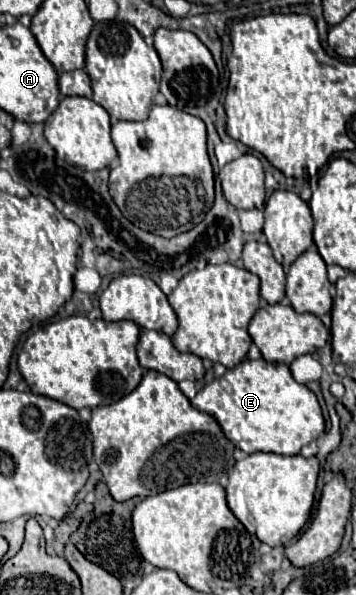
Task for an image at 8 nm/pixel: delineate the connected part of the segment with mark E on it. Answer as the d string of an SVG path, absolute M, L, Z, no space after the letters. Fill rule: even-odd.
M263 358L243 360L233 370L227 370L225 388L221 386L221 380L215 378L197 392L191 404L201 412L211 414L235 448L241 448L247 454L275 452L293 456L325 430L325 418L315 394L293 380L289 366Z

